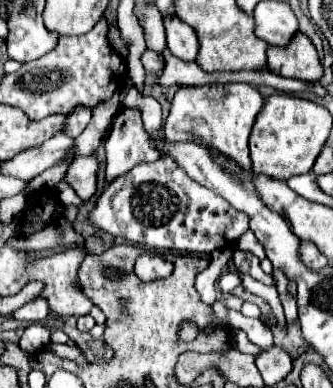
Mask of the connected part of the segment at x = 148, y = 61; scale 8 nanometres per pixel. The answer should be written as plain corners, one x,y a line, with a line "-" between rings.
145,49
145,53
141,55
141,63
143,63
143,67
149,71
149,73
161,73
161,59
157,57
157,53
155,51
151,51
151,49

